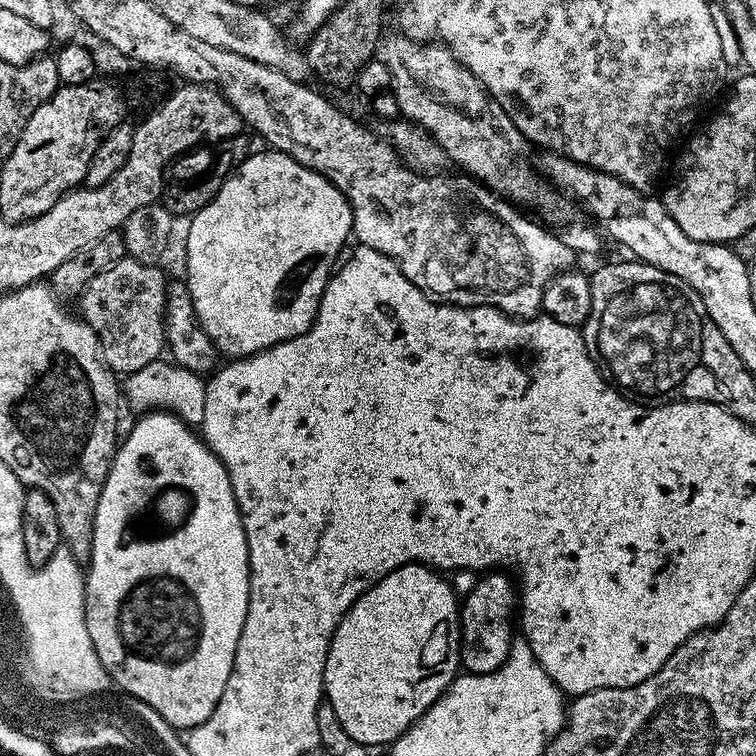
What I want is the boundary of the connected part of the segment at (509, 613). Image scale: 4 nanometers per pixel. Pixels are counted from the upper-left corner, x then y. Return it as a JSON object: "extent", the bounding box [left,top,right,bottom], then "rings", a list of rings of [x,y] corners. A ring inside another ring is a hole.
{"extent":[460,570,518,674],"rings":[[[500,570],[481,575],[474,590],[460,604],[460,662],[465,673],[490,674],[506,662],[514,639],[512,619],[515,616],[517,619],[518,588],[513,577]]]}

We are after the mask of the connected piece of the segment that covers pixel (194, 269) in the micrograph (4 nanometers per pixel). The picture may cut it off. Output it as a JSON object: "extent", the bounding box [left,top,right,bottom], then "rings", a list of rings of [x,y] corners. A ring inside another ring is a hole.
{"extent":[186,150,352,358],"rings":[[[275,150],[253,151],[246,159],[236,165],[235,172],[220,185],[216,196],[202,210],[193,212],[189,219],[189,238],[187,249],[189,250],[188,277],[186,283],[190,290],[190,298],[194,298],[194,310],[198,314],[198,322],[206,334],[210,334],[210,342],[214,342],[217,353],[224,358],[239,358],[253,356],[267,348],[278,346],[287,340],[298,338],[310,330],[310,326],[316,317],[316,311],[320,305],[320,296],[324,287],[328,285],[328,278],[336,268],[338,252],[349,243],[352,231],[352,207],[350,202],[322,174],[312,172],[306,166],[302,166],[294,158],[287,156],[285,152]]]}

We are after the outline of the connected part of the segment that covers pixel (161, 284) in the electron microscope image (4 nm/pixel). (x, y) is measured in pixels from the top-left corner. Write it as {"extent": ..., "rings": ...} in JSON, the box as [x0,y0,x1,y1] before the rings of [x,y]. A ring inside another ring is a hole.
{"extent":[78,255,170,374],"rings":[[[130,255],[114,262],[86,286],[78,298],[78,315],[94,330],[100,343],[104,363],[117,374],[142,370],[150,362],[161,359],[165,351],[164,307],[170,280],[156,264],[143,264]]]}

